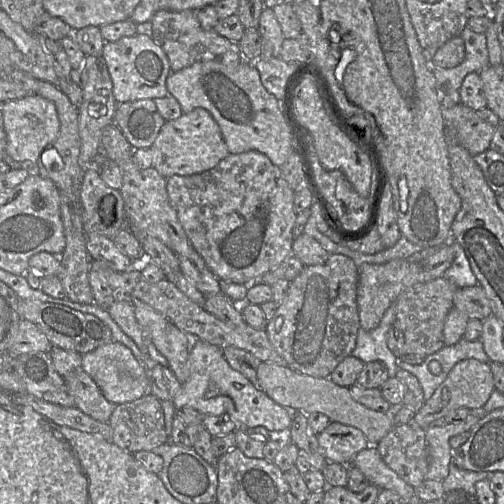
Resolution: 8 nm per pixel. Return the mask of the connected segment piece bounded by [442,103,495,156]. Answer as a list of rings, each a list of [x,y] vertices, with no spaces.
[[[459,103],[448,110],[443,108],[442,116],[455,122],[458,140],[471,155],[489,150],[495,127],[482,121],[475,111]]]

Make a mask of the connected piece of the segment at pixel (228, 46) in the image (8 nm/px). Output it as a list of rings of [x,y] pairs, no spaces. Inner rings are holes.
[[[192,10],[156,12],[150,20],[151,38],[166,54],[171,72],[177,72],[200,61],[220,61],[225,66],[239,66],[244,60],[238,43],[204,30]]]

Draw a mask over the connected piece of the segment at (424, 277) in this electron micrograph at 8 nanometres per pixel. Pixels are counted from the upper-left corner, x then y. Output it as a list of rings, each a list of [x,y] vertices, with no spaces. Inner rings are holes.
[[[451,245],[425,248],[404,259],[391,260],[384,264],[363,264],[359,266],[357,305],[360,328],[370,331],[376,328],[388,307],[405,289],[444,276],[455,258]]]

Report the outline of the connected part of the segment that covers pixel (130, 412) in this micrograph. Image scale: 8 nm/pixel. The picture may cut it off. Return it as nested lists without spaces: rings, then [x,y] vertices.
[[[151,393],[132,402],[117,405],[108,424],[112,429],[112,442],[131,454],[143,450],[152,451],[170,441],[165,430],[161,400]]]

